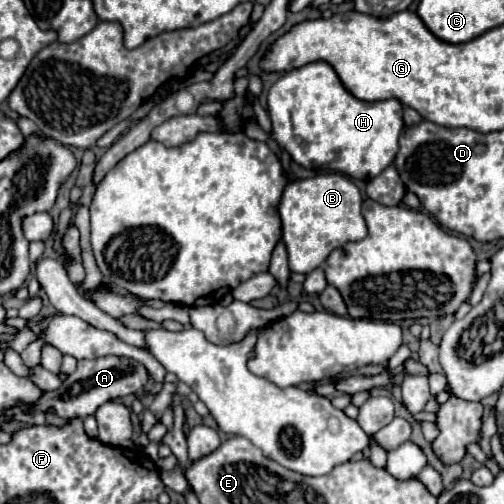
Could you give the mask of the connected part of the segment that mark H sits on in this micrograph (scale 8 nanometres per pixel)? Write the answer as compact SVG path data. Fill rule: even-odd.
M317 60L309 62L301 68L295 68L283 74L271 88L269 88L269 102L267 102L269 118L273 122L273 138L291 154L291 158L301 164L303 168L317 168L317 170L333 170L357 180L371 180L381 170L385 170L399 150L397 138L403 130L403 104L399 100L381 100L381 102L365 102L357 100L339 80L337 72L331 64Z

